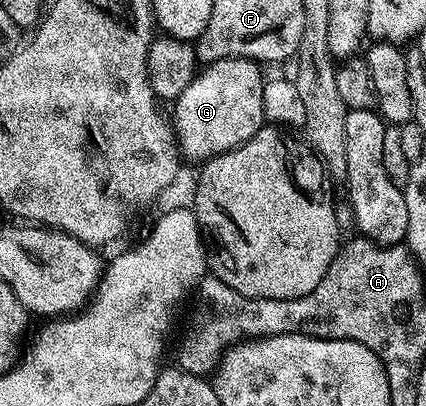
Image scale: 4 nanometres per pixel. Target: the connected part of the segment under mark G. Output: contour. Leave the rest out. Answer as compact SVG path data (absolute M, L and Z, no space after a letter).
M238 56L217 60L202 67L191 86L179 94L172 105L171 123L177 133L180 151L188 159L190 156L196 162L204 162L210 156L238 148L263 127L266 123L263 92L267 76L261 73L261 68L258 61Z

